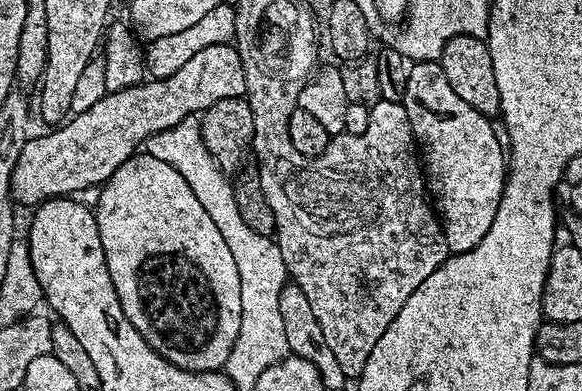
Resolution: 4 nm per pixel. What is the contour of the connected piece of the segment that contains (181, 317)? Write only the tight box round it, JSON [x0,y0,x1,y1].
[94,153,242,371]

